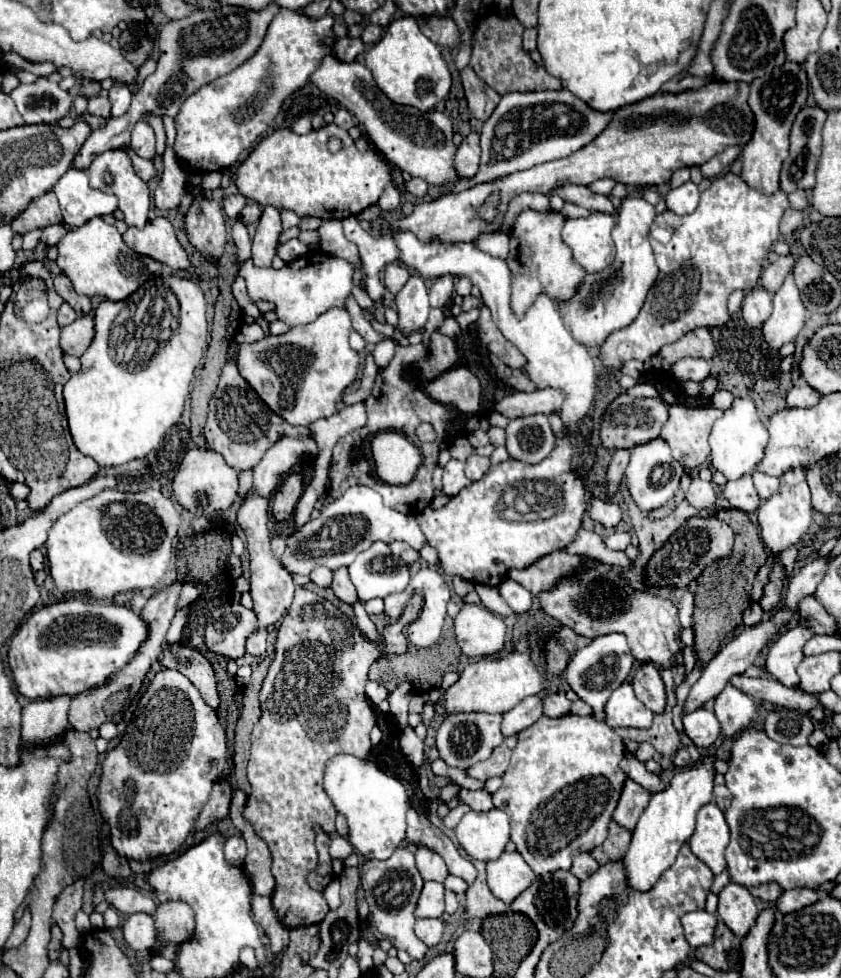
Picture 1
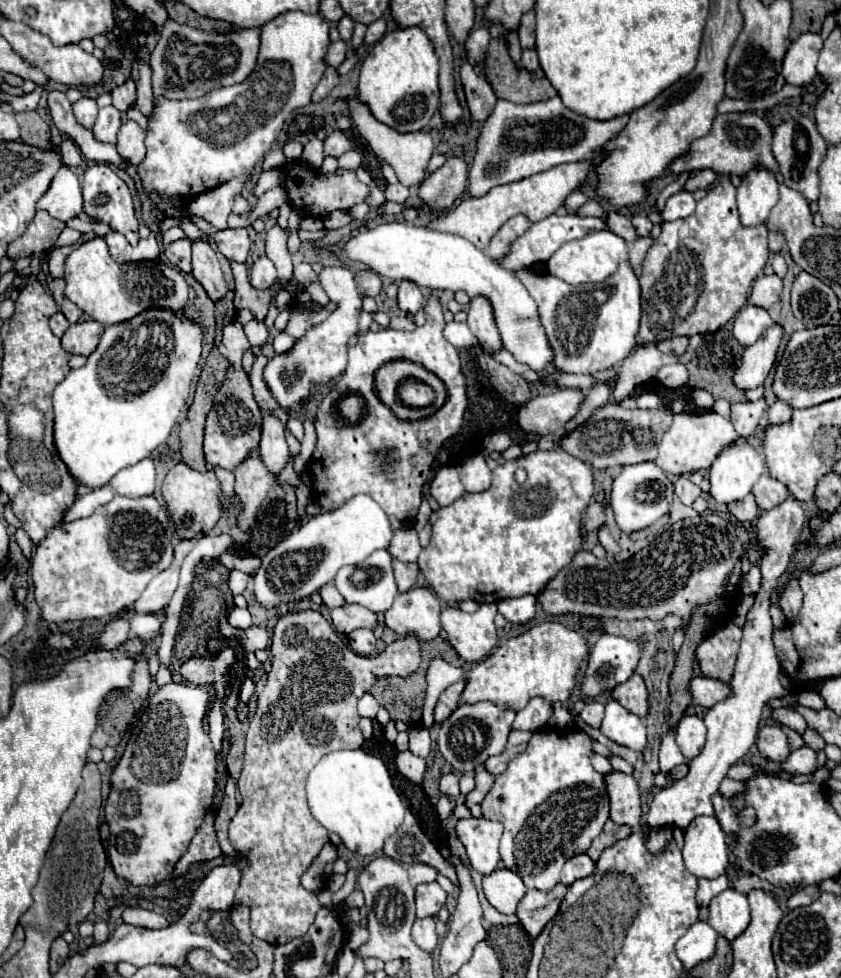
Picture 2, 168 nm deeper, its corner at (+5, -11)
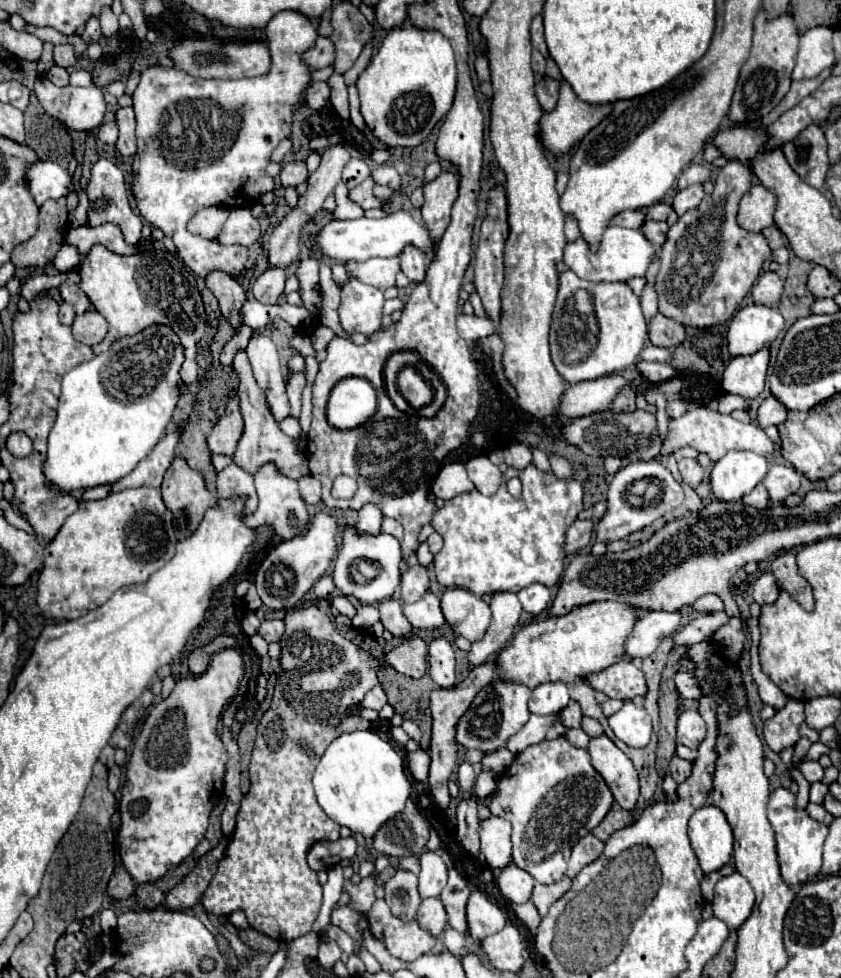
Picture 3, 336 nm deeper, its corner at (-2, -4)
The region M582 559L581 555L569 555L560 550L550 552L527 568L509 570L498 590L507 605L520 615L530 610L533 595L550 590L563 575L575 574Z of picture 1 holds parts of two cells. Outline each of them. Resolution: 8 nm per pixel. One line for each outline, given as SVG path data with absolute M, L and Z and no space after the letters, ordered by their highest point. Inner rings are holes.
M556 550L541 556L527 568L509 570L507 577L521 584L531 595L538 595L542 590L550 590L563 575L575 574L582 559L581 555Z
M506 578L501 582L498 590L501 594L501 597L505 599L507 605L513 609L517 615L527 612L531 608L531 601L533 595L526 588L523 588L521 584Z

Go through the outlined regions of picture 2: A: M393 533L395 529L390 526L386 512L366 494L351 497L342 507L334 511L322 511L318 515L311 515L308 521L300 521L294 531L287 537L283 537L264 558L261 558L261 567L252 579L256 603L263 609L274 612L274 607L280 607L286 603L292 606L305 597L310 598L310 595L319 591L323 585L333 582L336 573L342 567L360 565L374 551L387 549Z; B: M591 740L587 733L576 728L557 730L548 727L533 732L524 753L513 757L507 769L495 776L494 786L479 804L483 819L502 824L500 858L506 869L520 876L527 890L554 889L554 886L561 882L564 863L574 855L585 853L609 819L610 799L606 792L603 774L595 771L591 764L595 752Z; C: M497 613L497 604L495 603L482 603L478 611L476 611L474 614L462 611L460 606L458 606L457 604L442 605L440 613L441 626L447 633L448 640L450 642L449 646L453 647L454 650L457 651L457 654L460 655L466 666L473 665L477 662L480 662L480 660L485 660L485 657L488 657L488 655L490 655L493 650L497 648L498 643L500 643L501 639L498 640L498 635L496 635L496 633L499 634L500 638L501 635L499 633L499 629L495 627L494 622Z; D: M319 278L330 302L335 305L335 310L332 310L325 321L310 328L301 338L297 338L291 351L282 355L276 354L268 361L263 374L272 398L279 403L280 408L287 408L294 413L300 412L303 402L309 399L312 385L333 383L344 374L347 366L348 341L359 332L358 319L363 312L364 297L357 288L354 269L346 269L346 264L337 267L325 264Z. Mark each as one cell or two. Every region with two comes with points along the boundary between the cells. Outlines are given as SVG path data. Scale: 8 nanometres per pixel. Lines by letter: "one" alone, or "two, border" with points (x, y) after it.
A: one
B: one
C: one
D: one

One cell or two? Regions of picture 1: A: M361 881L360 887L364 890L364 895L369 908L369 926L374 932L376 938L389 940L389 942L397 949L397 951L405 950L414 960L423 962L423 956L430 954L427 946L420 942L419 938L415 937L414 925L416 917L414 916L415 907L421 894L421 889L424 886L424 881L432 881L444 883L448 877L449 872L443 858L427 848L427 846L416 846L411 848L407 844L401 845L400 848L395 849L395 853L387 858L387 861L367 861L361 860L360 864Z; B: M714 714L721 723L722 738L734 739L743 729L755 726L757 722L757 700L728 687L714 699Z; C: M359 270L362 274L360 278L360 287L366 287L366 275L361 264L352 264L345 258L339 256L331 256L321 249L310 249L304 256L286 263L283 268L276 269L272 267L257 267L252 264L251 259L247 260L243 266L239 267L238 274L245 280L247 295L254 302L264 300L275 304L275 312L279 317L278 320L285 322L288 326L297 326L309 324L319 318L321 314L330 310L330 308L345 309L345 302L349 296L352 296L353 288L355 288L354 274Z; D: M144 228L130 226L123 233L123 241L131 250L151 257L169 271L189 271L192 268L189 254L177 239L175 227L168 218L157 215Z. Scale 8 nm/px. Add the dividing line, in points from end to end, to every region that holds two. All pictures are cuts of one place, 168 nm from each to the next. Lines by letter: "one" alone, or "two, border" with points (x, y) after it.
A: two, border (413, 848), (415, 865), (423, 881)
B: one
C: one
D: one

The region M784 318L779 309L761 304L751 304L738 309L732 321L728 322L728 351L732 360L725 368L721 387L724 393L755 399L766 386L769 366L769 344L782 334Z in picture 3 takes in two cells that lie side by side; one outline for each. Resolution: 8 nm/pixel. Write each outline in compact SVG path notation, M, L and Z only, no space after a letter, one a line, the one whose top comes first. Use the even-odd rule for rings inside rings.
M751 304L738 309L728 322L728 351L730 357L757 353L782 334L784 318L779 309Z
M764 346L754 354L732 357L721 381L724 393L755 399L764 391L770 361L769 347Z

